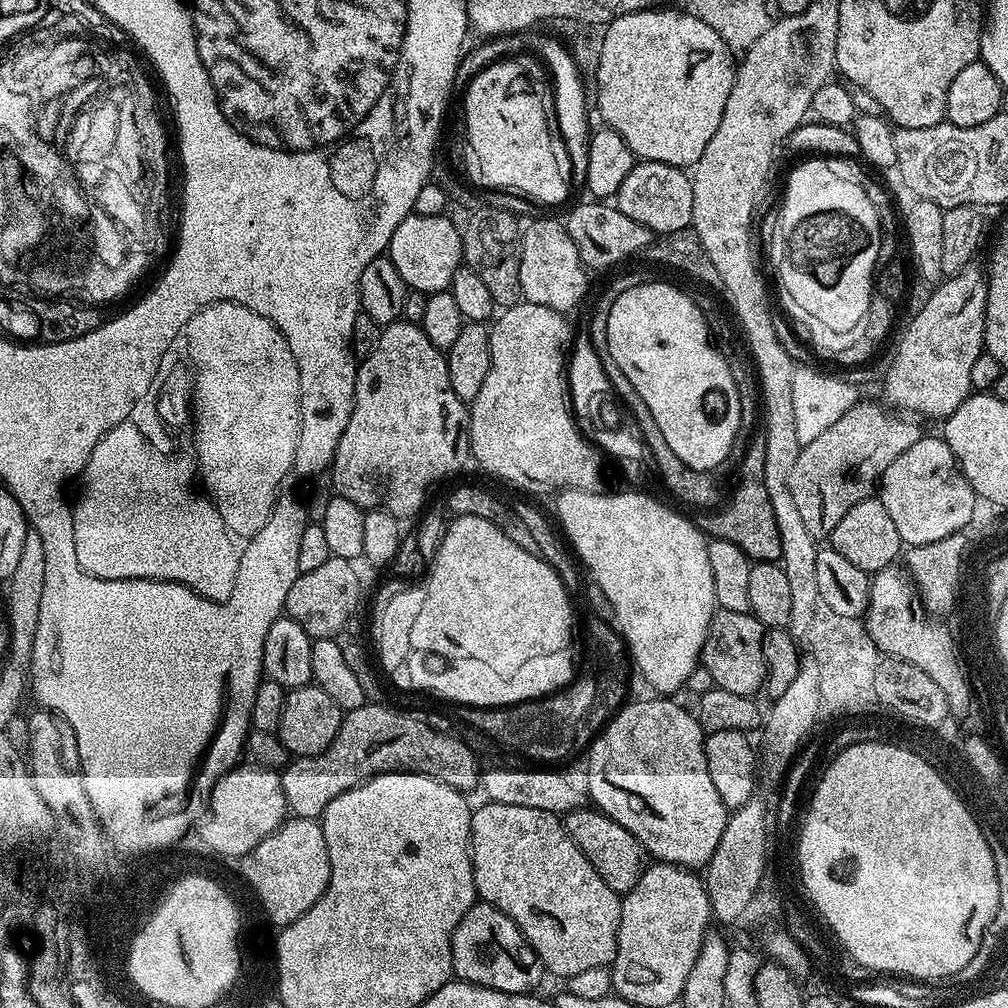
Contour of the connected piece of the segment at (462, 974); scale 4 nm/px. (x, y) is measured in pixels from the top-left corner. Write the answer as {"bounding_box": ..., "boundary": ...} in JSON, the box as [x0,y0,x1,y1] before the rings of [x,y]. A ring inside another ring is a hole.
{"bounding_box":[452,902,546,996],"boundary":[[[483,902],[473,904],[471,910],[462,918],[462,922],[458,922],[458,926],[454,930],[452,935],[452,971],[455,979],[464,980],[467,984],[477,984],[483,988],[515,996],[522,996],[539,989],[540,980],[546,975],[546,969],[541,964],[538,954],[518,930],[515,922],[506,914],[502,914],[502,910]]]}

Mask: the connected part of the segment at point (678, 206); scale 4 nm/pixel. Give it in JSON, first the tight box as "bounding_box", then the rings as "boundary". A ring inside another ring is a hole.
{"bounding_box":[614,160,694,234],"boundary":[[[640,160],[633,163],[630,174],[622,186],[618,186],[614,203],[626,218],[642,222],[653,234],[668,233],[692,227],[694,214],[694,190],[691,175],[683,168],[675,168],[666,162]]]}

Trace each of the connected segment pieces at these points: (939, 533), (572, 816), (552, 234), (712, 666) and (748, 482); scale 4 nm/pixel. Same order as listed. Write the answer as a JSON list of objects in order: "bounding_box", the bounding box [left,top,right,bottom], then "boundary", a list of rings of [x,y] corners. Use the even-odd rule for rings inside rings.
[{"bounding_box":[878,434,977,546],"boundary":[[[924,434],[918,442],[914,442],[914,446],[910,446],[910,450],[898,454],[898,458],[886,466],[878,485],[878,499],[886,506],[886,510],[890,510],[890,518],[894,518],[894,526],[898,526],[901,541],[905,545],[915,546],[938,542],[956,530],[963,530],[970,522],[977,495],[960,471],[960,463],[954,458],[948,443],[939,435]]]},{"bounding_box":[563,806,646,894],"boundary":[[[592,806],[569,812],[563,817],[563,822],[569,838],[578,846],[578,850],[582,850],[582,854],[586,854],[590,866],[598,870],[598,878],[602,878],[610,890],[623,894],[638,886],[638,878],[642,878],[646,867],[646,853],[638,838],[634,838],[626,826],[618,826],[614,818]]]},{"bounding_box":[520,219,589,314],"boundary":[[[529,219],[520,237],[520,295],[527,303],[553,308],[565,314],[584,296],[589,273],[570,238],[567,227],[556,220]]]},{"bounding_box":[700,611,768,697],"boundary":[[[717,611],[710,622],[706,642],[700,652],[702,666],[710,670],[710,678],[715,687],[751,697],[763,689],[768,673],[764,661],[765,631],[764,625],[748,612]]]},{"bounding_box":[698,434,782,562],"boundary":[[[756,434],[748,453],[744,456],[744,461],[740,464],[740,485],[733,490],[728,505],[725,508],[717,507],[711,514],[701,515],[704,517],[698,520],[701,532],[718,540],[734,542],[734,546],[738,546],[738,550],[745,552],[753,562],[776,562],[781,559],[782,554],[778,522],[775,521],[773,507],[763,480],[765,450],[766,438],[763,434]],[[712,514],[713,516],[708,516]]]}]

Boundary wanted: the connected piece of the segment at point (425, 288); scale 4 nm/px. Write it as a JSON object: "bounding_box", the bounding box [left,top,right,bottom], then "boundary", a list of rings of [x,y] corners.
{"bounding_box":[386,216,464,292],"boundary":[[[408,216],[394,230],[386,253],[393,266],[402,274],[405,285],[414,292],[443,292],[451,289],[456,271],[462,267],[464,238],[454,221],[442,216]]]}

